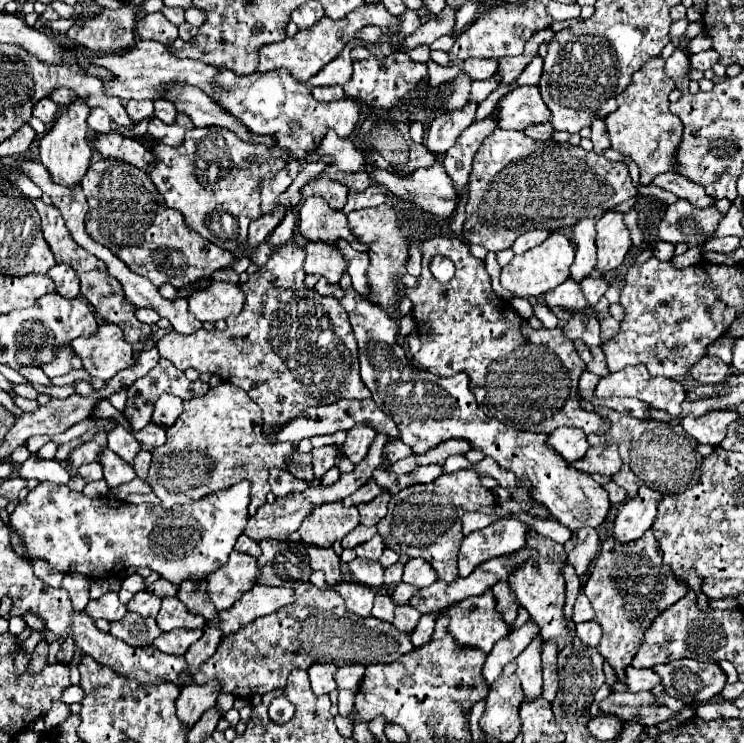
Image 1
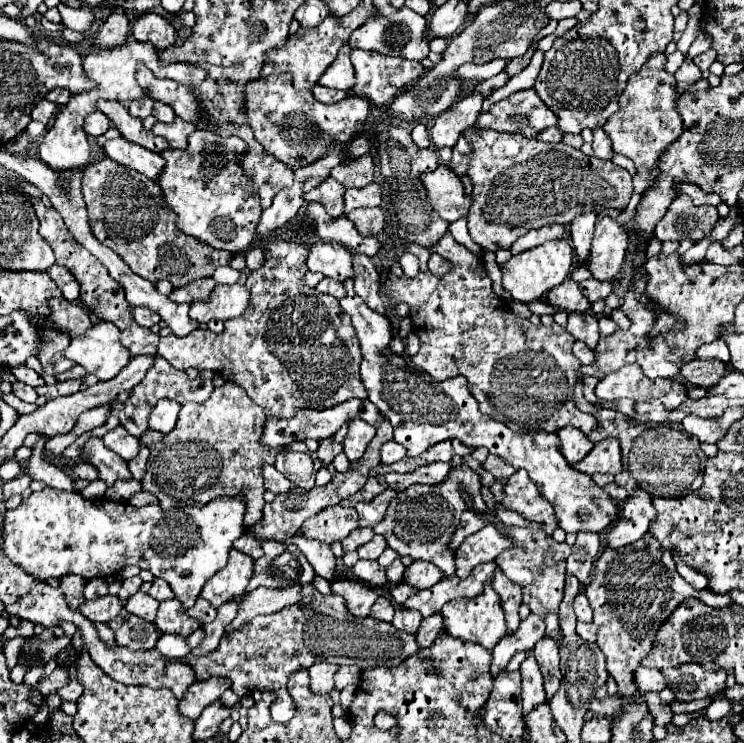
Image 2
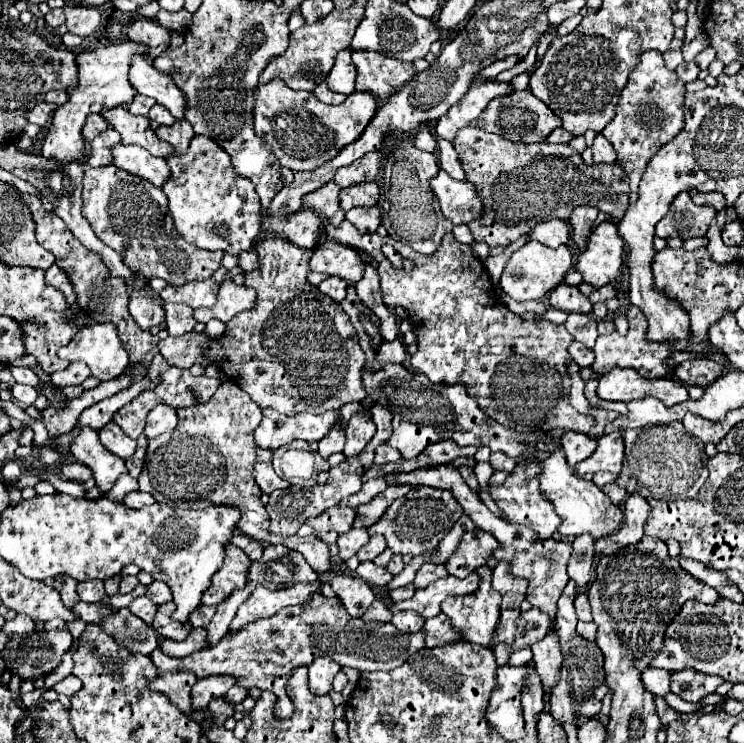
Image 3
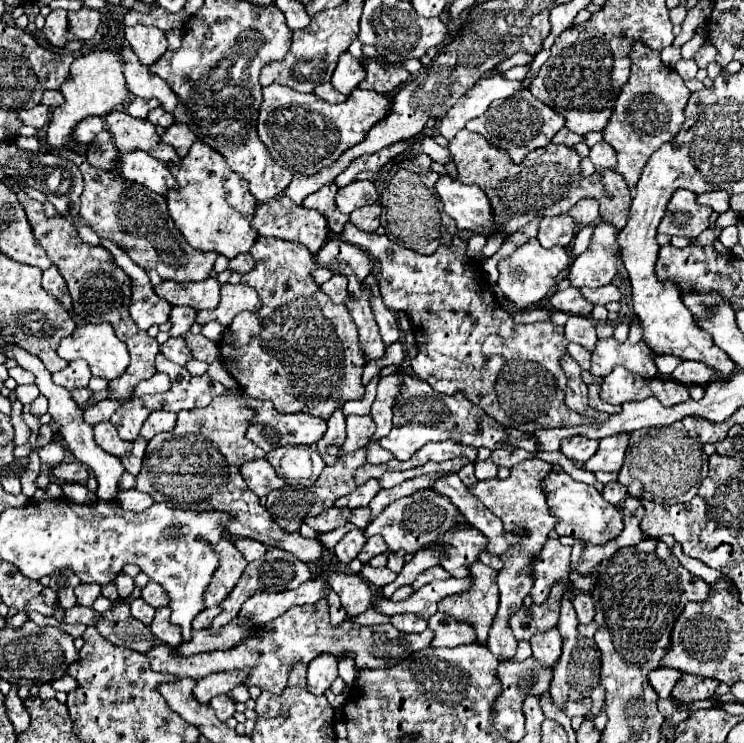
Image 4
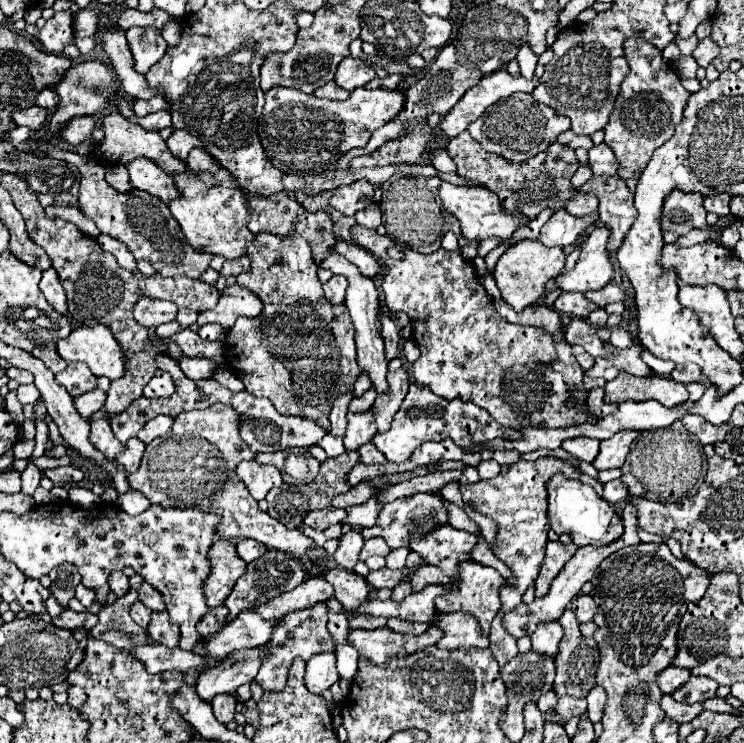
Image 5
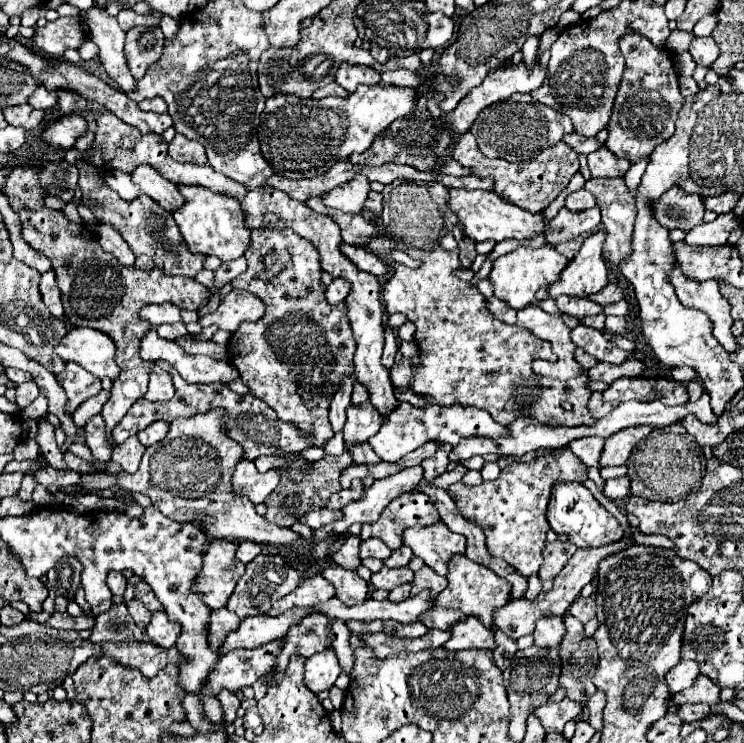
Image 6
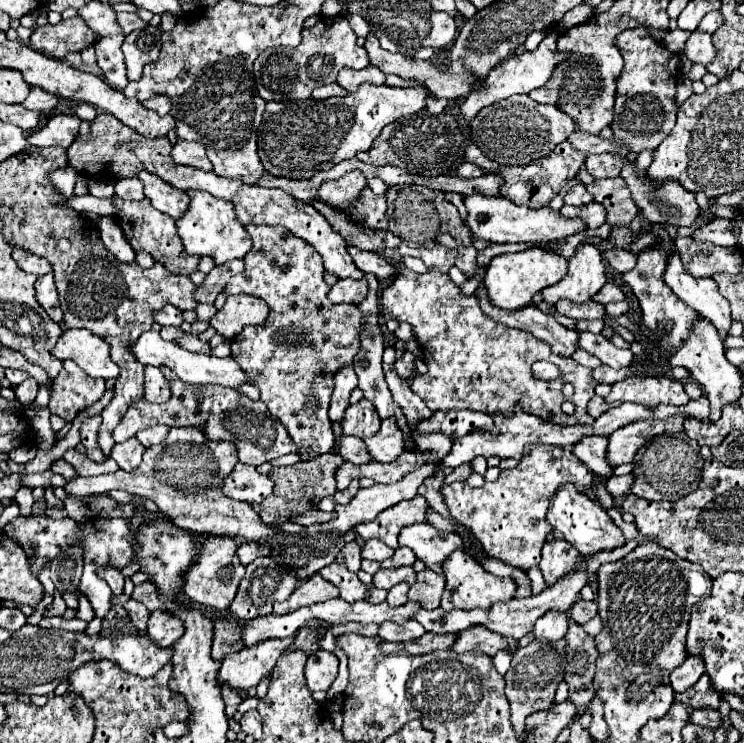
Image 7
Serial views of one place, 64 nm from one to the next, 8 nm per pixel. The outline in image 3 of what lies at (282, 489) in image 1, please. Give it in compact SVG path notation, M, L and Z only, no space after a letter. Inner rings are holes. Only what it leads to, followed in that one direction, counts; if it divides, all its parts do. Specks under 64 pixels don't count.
M256 462L256 464L254 464L254 470L252 470L252 476L254 476L258 488L260 488L264 494L270 494L270 492L274 492L274 490L284 490L284 488L288 488L288 482L274 472L274 468L272 468L270 462Z

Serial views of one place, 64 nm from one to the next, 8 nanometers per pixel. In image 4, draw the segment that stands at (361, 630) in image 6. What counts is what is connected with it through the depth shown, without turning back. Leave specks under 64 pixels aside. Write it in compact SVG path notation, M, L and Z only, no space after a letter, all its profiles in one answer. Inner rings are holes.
M368 608L366 612L362 612L362 614L358 614L356 618L354 618L354 622L356 624L360 624L360 626L376 626L376 624L386 624L390 618L388 616L384 616L384 614L376 614L376 610L372 610L372 608Z

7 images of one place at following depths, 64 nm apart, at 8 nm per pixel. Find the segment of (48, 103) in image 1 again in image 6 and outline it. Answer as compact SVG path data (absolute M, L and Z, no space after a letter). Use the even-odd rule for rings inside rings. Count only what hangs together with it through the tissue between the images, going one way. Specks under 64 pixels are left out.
M20 104L20 106L8 106L4 108L4 118L8 124L12 126L20 126L24 130L34 130L38 128L38 124L44 118L44 110L34 110L28 104Z

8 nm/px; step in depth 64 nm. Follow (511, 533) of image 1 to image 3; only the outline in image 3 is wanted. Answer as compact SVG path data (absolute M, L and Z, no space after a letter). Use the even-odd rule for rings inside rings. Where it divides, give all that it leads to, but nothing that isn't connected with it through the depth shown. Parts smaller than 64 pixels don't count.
M484 530L464 532L458 548L446 562L448 574L456 578L466 578L478 566L486 564L486 560L492 556L496 546L498 546L496 538L492 538L490 534L484 534Z

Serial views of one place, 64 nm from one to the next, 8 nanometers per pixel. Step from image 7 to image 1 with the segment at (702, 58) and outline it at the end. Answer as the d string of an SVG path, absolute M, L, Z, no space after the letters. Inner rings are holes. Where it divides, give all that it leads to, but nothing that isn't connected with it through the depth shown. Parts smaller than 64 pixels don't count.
M706 50L706 52L700 52L700 54L694 54L690 56L690 64L696 68L696 70L710 70L714 64L718 62L718 52L716 50Z

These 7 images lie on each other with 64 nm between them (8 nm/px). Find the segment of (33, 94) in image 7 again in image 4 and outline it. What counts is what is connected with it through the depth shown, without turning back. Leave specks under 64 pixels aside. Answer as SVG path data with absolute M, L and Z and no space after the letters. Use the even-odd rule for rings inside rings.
M46 90L44 96L42 96L42 104L50 106L50 108L56 108L64 102L64 96L60 94L60 90Z

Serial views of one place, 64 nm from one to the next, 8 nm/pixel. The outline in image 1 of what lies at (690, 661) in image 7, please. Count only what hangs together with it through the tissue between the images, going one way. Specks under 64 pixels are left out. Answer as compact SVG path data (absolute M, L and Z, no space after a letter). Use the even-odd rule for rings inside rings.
M632 668L626 670L626 684L616 682L612 692L640 692L640 690L652 690L656 684L660 684L660 676L654 670L638 670Z

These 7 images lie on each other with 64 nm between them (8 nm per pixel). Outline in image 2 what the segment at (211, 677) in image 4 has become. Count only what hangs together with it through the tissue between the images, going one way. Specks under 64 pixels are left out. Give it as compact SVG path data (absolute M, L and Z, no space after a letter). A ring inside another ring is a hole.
M212 676L212 678L202 680L202 682L194 682L188 688L184 700L178 704L182 716L188 716L190 720L196 720L202 714L202 710L206 706L210 706L210 702L220 700L224 690L228 690L230 686L232 686L230 678L218 678L218 676Z

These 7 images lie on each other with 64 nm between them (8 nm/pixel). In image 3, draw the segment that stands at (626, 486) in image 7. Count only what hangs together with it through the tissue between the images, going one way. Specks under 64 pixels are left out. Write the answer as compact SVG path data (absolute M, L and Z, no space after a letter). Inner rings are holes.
M612 482L612 484L606 484L604 488L602 488L602 492L612 500L612 504L622 504L624 500L626 500L626 490L624 488L620 488L616 482Z

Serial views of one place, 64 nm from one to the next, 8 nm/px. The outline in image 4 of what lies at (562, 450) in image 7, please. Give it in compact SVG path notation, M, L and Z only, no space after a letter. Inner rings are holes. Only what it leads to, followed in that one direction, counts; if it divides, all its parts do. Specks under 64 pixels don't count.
M524 460L516 466L510 468L510 476L500 480L500 478L490 478L490 480L482 480L476 482L474 486L468 486L468 490L472 492L472 496L476 496L494 516L498 516L504 524L506 532L514 532L520 534L524 532L522 540L514 546L510 546L506 552L500 554L500 560L504 560L504 568L500 570L496 584L500 590L500 608L494 616L492 628L490 628L490 636L486 646L490 648L490 652L500 660L512 660L516 654L516 638L512 634L512 630L508 630L508 616L512 616L520 606L526 594L530 594L532 588L532 562L540 556L540 550L544 546L544 542L548 540L548 532L554 528L556 520L550 516L548 506L546 506L546 496L542 490L542 480L552 472L552 464L544 462L544 460Z

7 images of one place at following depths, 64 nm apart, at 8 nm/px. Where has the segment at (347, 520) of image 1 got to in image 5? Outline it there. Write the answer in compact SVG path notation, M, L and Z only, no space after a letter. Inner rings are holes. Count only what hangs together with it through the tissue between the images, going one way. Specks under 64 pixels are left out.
M324 508L324 510L310 512L304 518L304 524L306 526L312 526L314 530L326 530L332 524L340 524L344 518L346 518L346 510L340 510L340 508Z

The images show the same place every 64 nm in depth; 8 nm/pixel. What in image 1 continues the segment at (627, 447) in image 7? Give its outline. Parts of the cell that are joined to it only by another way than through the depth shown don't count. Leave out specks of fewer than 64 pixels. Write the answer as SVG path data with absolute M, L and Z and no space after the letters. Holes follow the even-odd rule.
M592 446L584 458L570 464L572 468L586 472L586 474L606 474L612 476L622 468L622 458L618 448L612 446Z

